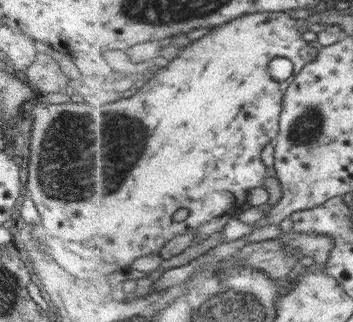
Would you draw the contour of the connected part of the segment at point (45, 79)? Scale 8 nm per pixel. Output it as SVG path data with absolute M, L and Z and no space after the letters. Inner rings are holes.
M36 51L32 63L28 65L26 71L22 71L21 75L25 76L25 81L33 87L34 91L44 95L60 91L68 83L68 79L62 75L54 59L41 51Z

